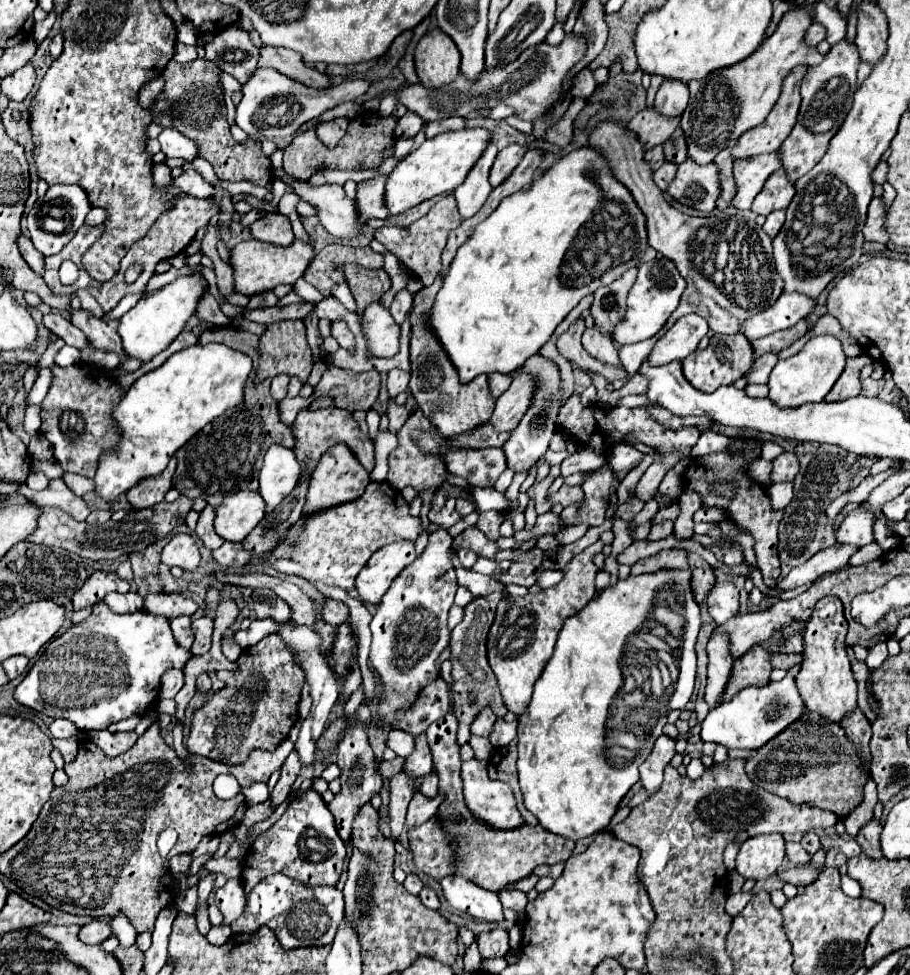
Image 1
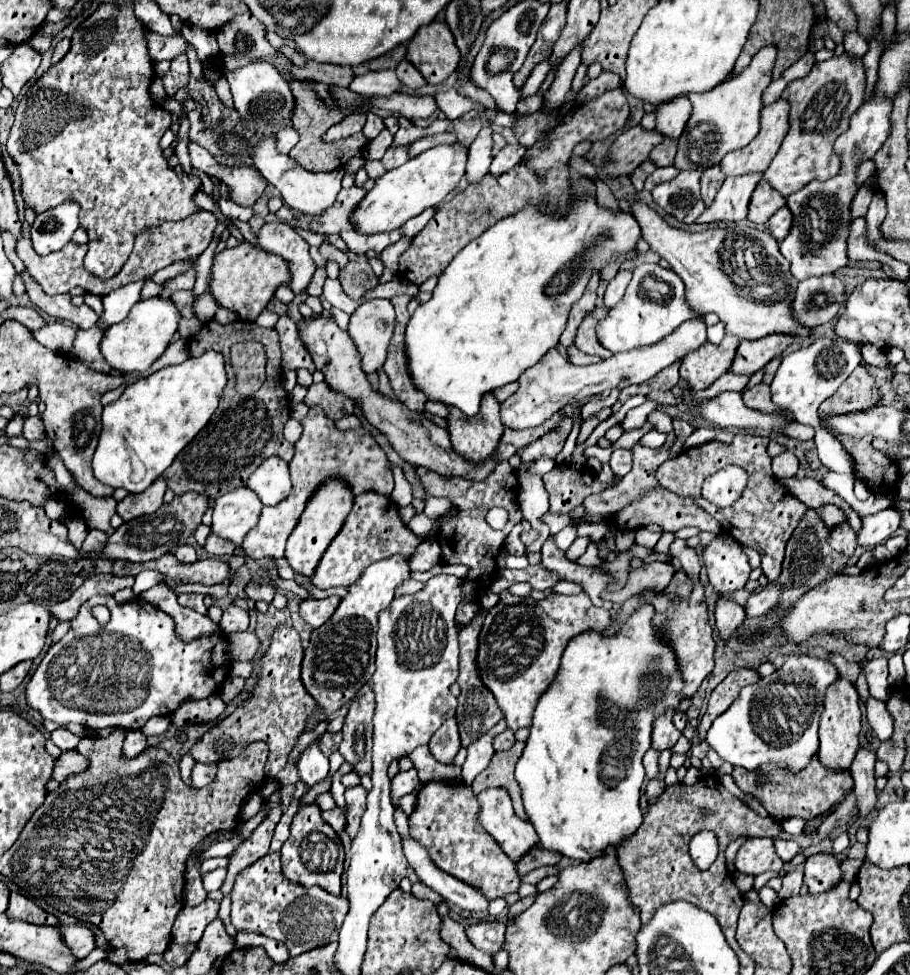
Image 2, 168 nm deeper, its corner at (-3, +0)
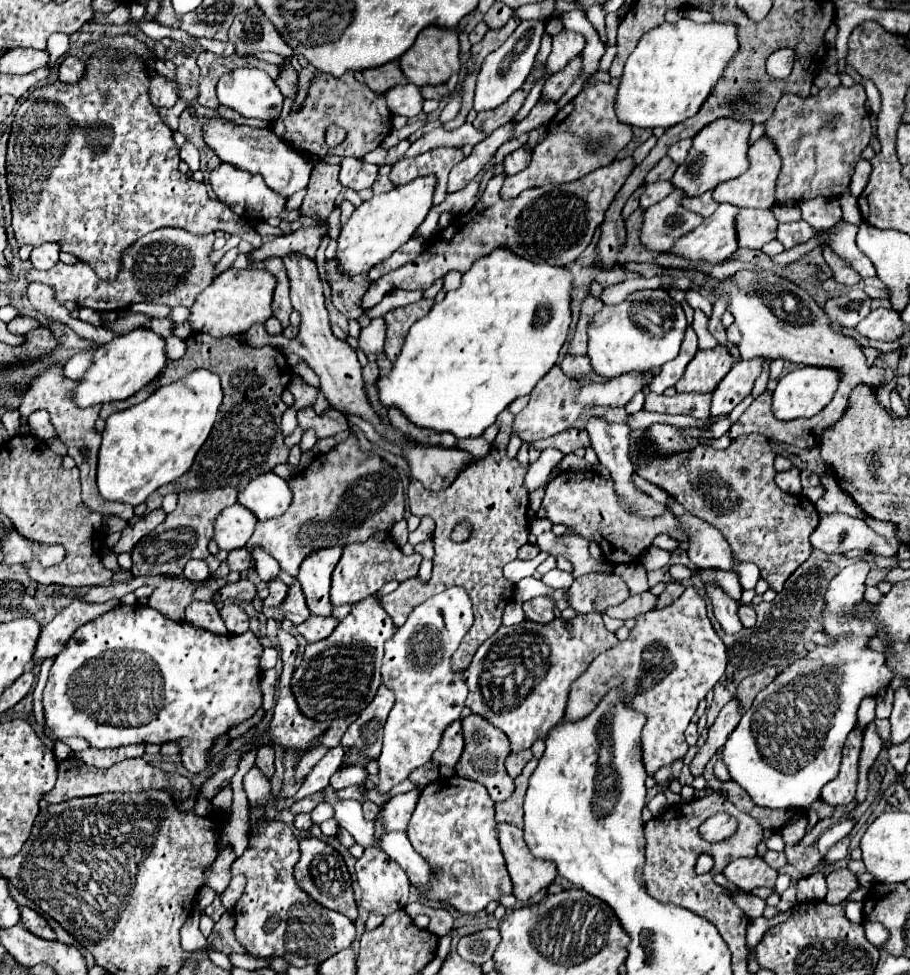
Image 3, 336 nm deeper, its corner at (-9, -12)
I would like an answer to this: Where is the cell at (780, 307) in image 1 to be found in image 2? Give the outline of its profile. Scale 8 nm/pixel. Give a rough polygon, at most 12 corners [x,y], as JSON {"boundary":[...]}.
{"boundary":[[825,275],[799,283],[793,315],[805,327],[831,321],[847,287]]}

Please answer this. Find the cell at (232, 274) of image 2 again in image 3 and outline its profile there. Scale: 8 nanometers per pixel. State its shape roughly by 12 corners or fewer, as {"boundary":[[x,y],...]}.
{"boundary":[[227,269],[197,295],[189,323],[245,333],[273,311],[277,279]]}

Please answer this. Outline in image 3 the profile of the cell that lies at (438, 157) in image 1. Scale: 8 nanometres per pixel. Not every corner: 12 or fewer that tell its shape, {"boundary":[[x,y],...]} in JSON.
{"boundary":[[437,177],[363,201],[341,227],[345,275],[405,245],[433,205]]}

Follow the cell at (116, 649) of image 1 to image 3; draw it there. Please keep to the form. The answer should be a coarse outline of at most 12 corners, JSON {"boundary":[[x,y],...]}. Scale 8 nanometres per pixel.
{"boundary":[[147,605],[81,625],[43,709],[97,749],[201,773],[261,707],[253,631]]}

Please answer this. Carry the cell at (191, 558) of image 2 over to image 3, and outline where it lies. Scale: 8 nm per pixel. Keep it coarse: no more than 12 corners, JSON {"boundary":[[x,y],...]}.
{"boundary":[[189,561],[183,575],[191,581],[205,581],[205,561]]}

